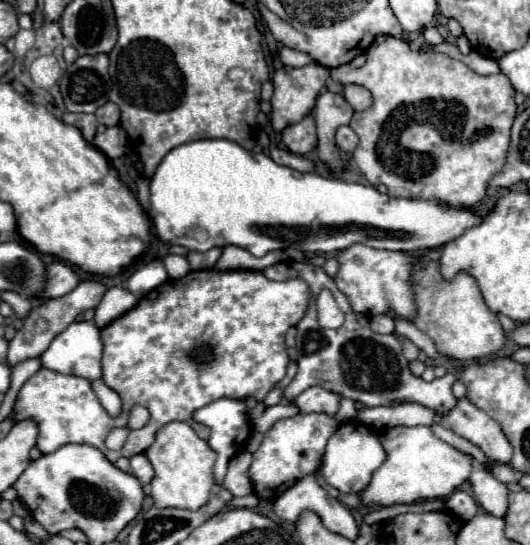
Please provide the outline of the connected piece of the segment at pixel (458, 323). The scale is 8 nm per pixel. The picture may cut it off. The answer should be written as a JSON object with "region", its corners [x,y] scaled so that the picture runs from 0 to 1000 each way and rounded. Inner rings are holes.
{"region":[[[813,481],[783,495],[783,521],[787,521],[783,598],[809,620],[817,620],[828,650],[858,661],[904,661],[942,646],[953,635],[957,617],[938,587],[938,576],[930,576],[919,565],[900,517],[885,503],[870,499],[866,506],[858,506],[858,514],[840,517],[828,503],[825,481]]]}

